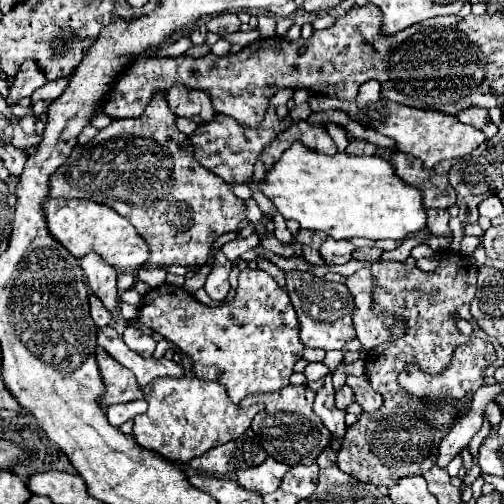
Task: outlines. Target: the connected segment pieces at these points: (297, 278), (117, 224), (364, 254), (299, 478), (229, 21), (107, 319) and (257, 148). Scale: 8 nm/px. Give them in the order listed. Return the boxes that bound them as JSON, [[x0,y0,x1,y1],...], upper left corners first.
[[286,270,356,350],[42,198,148,274],[352,248,382,262],[280,464,318,498],[206,12,240,34],[88,294,112,326],[188,106,282,182]]

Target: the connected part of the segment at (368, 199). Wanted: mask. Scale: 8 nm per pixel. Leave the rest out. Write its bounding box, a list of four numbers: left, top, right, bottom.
[250,142,426,240]

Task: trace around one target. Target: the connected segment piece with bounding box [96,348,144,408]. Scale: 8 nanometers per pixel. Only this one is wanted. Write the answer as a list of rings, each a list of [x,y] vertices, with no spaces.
[[[96,350],[96,362],[100,368],[100,376],[104,380],[104,394],[98,398],[98,404],[102,408],[108,408],[112,404],[118,402],[130,402],[130,400],[140,400],[142,396],[142,388],[138,386],[134,374],[120,366],[114,358],[108,358],[108,354],[104,354],[104,350]]]

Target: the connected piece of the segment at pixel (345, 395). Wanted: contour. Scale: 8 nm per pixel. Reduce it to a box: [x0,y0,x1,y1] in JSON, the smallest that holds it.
[334,384,354,410]

